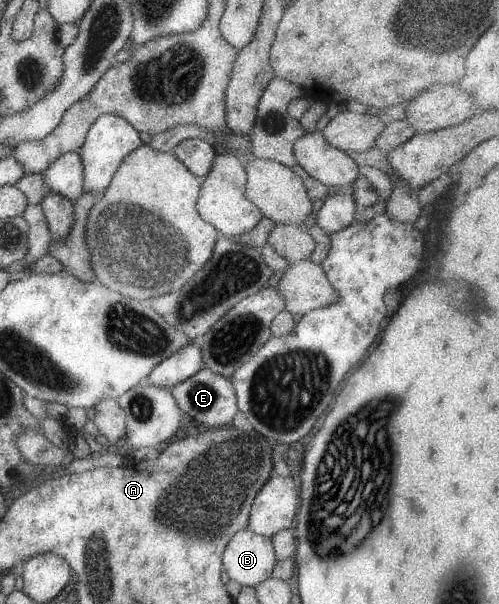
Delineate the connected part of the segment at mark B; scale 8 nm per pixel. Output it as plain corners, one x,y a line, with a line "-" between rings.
247,528
238,530
222,552
222,570
225,570
227,576
241,587
254,588
256,584
271,576
275,561
276,556
270,537
255,534

